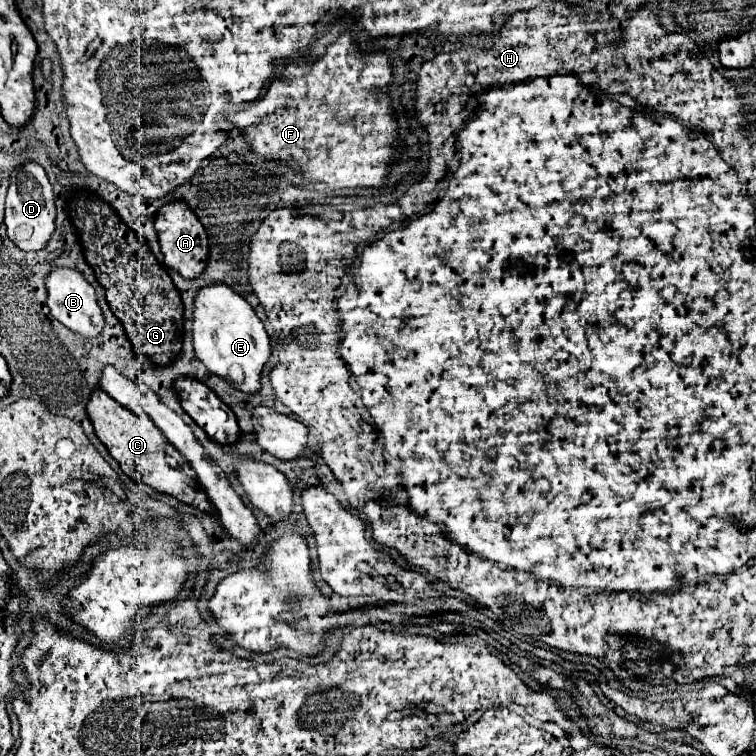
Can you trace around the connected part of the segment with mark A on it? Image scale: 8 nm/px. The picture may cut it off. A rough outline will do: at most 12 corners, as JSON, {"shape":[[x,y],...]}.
{"shape":[[183,201],[155,217],[165,267],[205,271],[207,233]]}

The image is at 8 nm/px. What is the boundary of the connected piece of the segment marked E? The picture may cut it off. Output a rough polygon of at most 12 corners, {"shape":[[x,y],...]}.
{"shape":[[223,283],[195,297],[193,345],[209,373],[259,393],[271,339]]}

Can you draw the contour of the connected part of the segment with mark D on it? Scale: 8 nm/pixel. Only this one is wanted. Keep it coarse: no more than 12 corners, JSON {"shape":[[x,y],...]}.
{"shape":[[37,163],[11,173],[7,237],[25,253],[55,231],[53,187]]}

